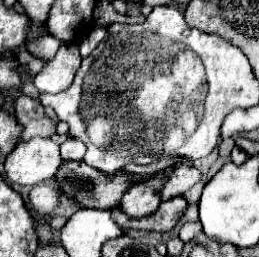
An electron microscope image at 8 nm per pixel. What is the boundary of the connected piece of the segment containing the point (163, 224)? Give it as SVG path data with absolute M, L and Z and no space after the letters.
M182 196L170 198L166 202L160 204L160 208L156 212L152 212L152 216L144 216L144 218L128 218L124 224L120 224L120 228L126 230L156 230L156 232L166 232L170 228L174 228L174 224L178 222L180 214L186 210L186 200Z

